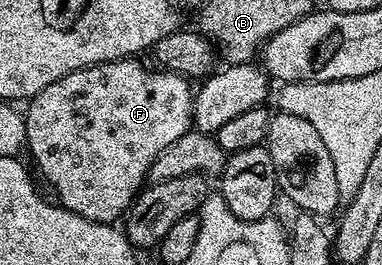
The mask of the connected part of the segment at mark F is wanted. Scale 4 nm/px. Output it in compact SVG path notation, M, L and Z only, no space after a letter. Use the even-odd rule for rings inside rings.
M120 58L116 62L103 62L97 66L87 66L78 72L70 72L70 76L62 76L62 80L54 80L54 84L42 88L27 103L28 110L23 111L24 116L24 140L27 153L32 153L32 158L36 161L36 166L40 169L40 174L52 185L55 201L59 205L65 206L70 212L82 216L86 220L95 222L115 223L115 218L123 219L128 213L128 207L136 201L136 195L140 193L142 187L148 182L148 173L166 148L174 144L182 135L193 129L192 124L192 99L194 97L194 86L189 79L182 77L181 74L165 72L151 65L143 66L136 58Z

